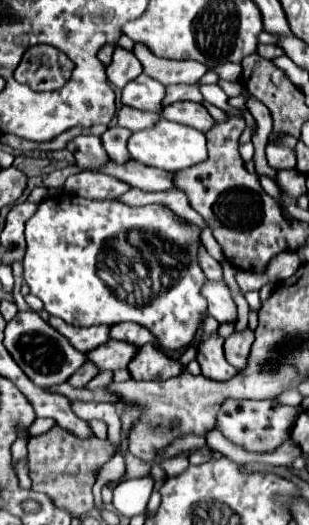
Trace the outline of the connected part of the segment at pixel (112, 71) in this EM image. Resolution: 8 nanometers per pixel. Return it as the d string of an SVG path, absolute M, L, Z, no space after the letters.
M120 46L116 48L114 52L114 58L110 62L110 66L106 68L106 76L108 80L116 86L116 88L124 88L128 82L132 82L134 78L138 78L142 74L142 64L140 60L128 52L128 50L122 50Z

